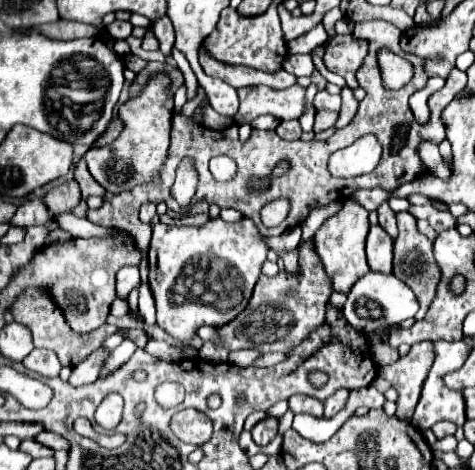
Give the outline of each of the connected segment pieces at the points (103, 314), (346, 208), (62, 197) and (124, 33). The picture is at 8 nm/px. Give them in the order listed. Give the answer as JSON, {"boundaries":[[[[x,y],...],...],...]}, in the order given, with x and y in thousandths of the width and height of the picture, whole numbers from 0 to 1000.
{"boundaries":[[[[265,502],[232,506],[147,506],[139,515],[114,515],[88,523],[67,549],[63,566],[29,591],[8,617],[13,664],[38,638],[38,630],[63,613],[97,613],[109,643],[131,660],[143,689],[160,694],[164,711],[194,706],[206,689],[219,689],[227,677],[232,647],[244,638],[244,579],[257,566],[295,562],[295,536],[274,519]]],[[[728,426],[724,438],[695,464],[682,468],[682,477],[669,485],[661,498],[661,523],[669,532],[669,545],[699,596],[703,617],[712,621],[733,621],[737,609],[762,591],[762,583],[775,583],[775,557],[766,540],[766,519],[775,502],[775,447],[749,430]]],[[[147,383],[147,387],[135,387],[126,396],[105,400],[93,417],[93,430],[97,430],[105,455],[126,455],[126,451],[147,451],[164,434],[168,421],[173,417],[168,417],[164,387]]],[[[240,43],[236,51],[227,51],[223,55],[223,68],[227,68],[227,77],[232,81],[240,81],[240,85],[261,85],[261,81],[269,81],[274,77],[274,68],[278,68],[278,51],[265,43]]]]}

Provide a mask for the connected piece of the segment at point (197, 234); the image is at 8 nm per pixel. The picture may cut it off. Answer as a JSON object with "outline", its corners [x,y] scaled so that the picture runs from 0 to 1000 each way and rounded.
{"outline":[[[518,460],[501,472],[455,464],[429,481],[324,477],[312,532],[312,600],[328,634],[333,689],[392,728],[417,694],[459,694],[493,681],[531,630],[564,532],[556,502]]]}

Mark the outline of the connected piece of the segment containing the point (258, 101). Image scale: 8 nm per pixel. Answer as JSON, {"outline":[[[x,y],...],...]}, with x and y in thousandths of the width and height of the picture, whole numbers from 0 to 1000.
{"outline":[[[552,179],[501,187],[505,223],[493,260],[501,266],[526,264],[537,249],[554,243],[568,243],[589,260],[627,255],[644,226],[640,200],[644,187],[632,179],[619,179],[602,191],[573,191]]]}

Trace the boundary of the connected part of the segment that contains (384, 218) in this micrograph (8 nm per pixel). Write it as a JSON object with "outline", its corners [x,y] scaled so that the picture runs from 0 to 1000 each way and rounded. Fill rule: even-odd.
{"outline":[[[804,430],[800,438],[796,438],[796,472],[800,472],[800,481],[825,502],[825,506],[834,506],[838,502],[838,485],[834,485],[834,455],[825,451],[825,443],[817,438],[817,430]]]}

